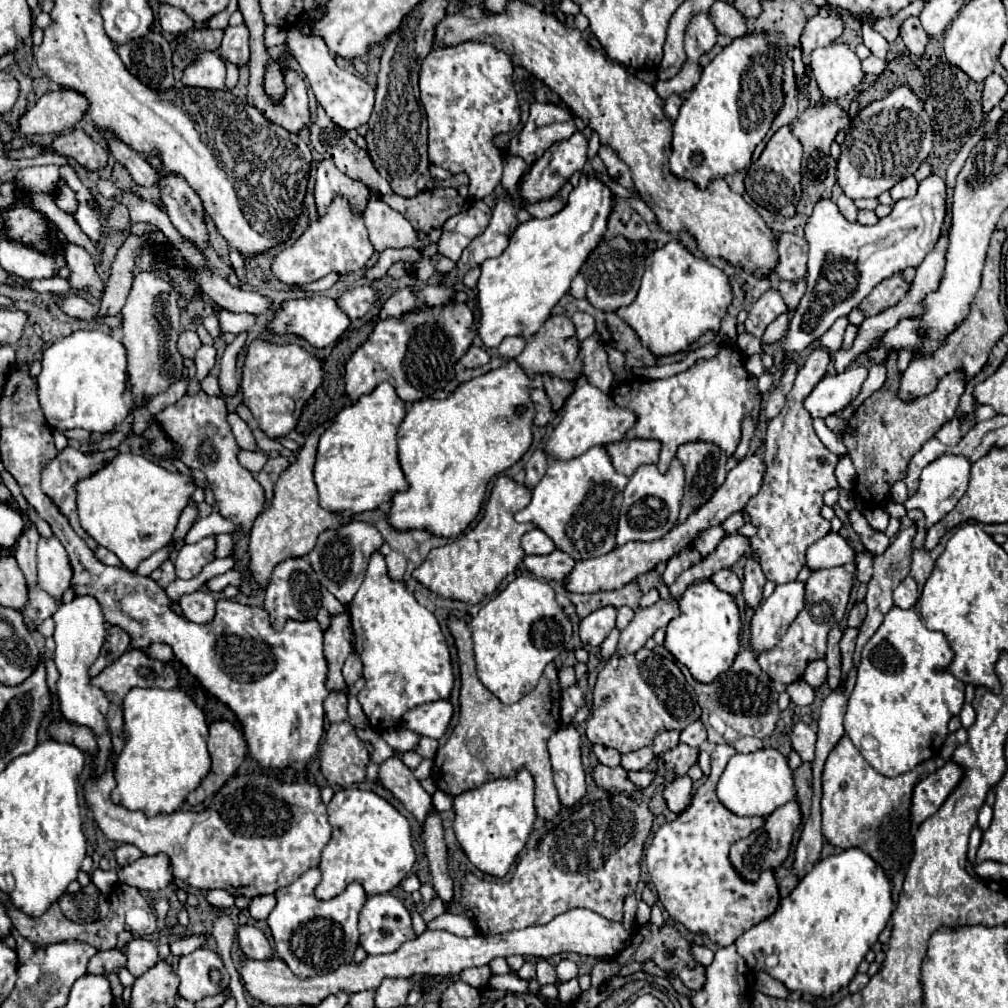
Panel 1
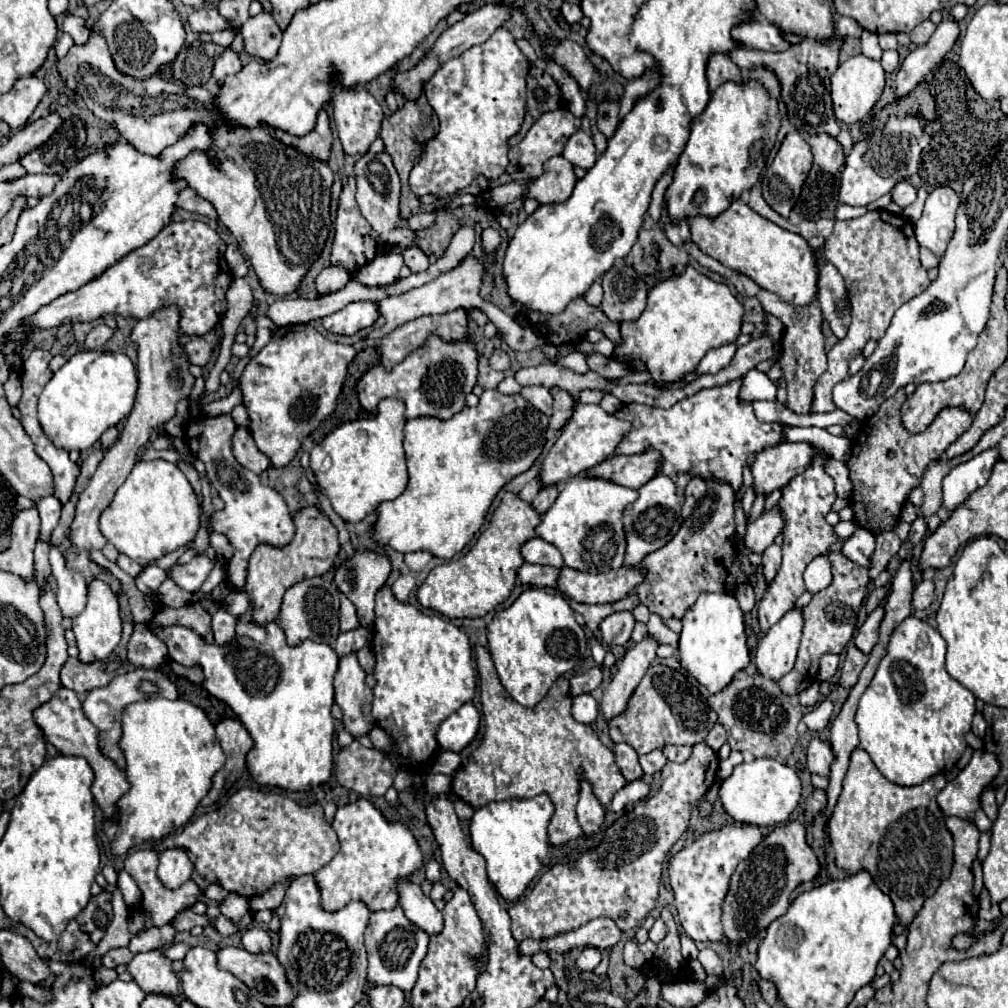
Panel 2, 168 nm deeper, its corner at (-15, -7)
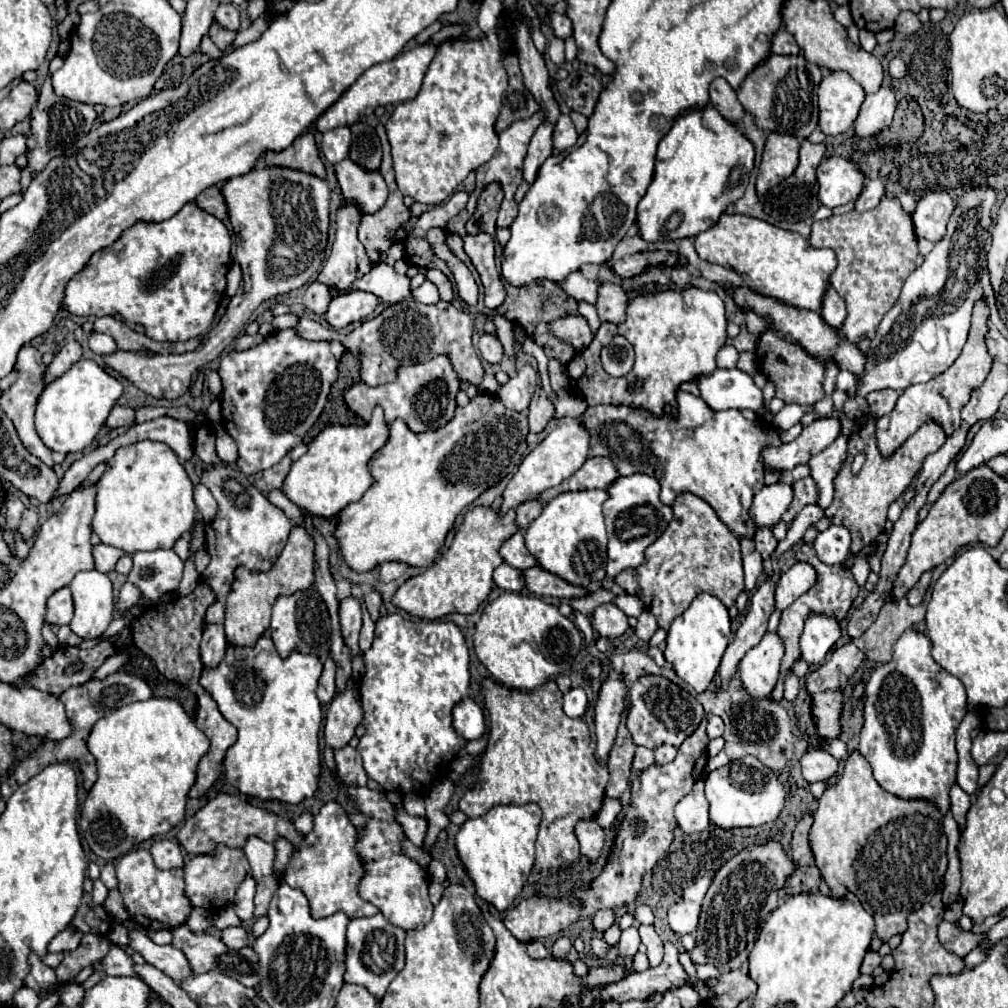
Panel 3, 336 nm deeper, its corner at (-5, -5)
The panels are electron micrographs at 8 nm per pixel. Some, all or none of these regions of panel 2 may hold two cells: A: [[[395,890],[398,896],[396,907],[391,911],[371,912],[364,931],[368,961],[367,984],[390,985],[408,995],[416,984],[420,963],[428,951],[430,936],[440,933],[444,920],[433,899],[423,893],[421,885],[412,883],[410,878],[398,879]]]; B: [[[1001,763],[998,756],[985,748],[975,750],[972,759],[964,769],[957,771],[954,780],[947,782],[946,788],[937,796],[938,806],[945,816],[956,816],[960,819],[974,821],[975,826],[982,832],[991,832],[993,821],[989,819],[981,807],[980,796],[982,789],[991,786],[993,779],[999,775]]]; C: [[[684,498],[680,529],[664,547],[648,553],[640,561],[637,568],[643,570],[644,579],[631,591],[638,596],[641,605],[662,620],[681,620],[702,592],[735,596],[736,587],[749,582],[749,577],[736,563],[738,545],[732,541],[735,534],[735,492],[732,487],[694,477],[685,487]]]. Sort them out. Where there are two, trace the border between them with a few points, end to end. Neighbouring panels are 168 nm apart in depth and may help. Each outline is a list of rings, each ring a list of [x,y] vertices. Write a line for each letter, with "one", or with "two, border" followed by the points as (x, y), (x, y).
A: two, border (398, 904), (403, 914), (429, 936)
B: one
C: one

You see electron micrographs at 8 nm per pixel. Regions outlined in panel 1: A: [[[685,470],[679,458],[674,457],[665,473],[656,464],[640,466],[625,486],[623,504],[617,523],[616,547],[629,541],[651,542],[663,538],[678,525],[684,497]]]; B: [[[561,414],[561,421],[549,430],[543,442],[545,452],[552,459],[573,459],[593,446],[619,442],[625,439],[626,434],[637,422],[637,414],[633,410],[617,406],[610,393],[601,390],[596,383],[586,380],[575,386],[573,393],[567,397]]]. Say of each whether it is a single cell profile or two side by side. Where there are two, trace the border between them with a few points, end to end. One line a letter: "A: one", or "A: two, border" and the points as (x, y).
A: one
B: one

